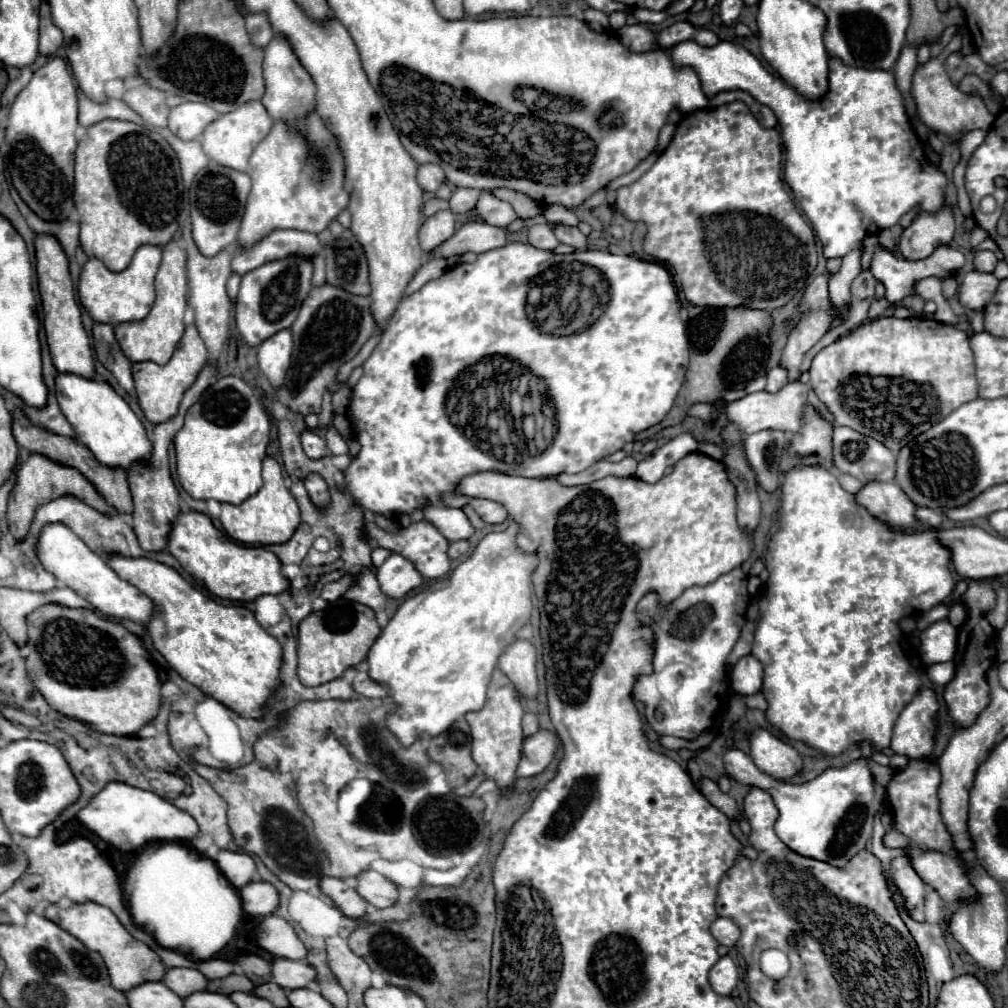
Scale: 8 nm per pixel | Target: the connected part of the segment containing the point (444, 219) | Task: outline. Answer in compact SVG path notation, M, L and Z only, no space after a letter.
M439 211L433 217L429 217L419 231L421 249L429 253L441 243L445 243L445 239L451 239L453 233L455 233L455 215L451 211Z

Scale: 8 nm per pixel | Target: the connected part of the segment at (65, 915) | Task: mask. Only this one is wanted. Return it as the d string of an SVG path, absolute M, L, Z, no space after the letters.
M81 903L69 909L63 909L59 905L49 905L45 909L45 917L57 923L67 933L71 933L73 937L77 937L91 951L101 953L105 965L109 967L111 985L119 991L129 991L147 981L161 981L167 971L167 967L161 963L161 957L153 949L149 949L145 943L133 939L133 935L129 935L129 931L121 925L121 921L113 915L113 911L109 911L103 905Z

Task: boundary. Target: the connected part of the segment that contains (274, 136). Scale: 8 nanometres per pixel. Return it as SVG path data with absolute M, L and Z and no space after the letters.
M317 113L309 115L301 127L289 127L283 121L273 123L271 133L255 147L251 159L251 181L253 189L249 193L249 203L241 221L239 247L253 247L257 239L269 235L275 229L297 229L309 233L321 233L349 203L349 193L343 189L343 155L333 133L325 127Z

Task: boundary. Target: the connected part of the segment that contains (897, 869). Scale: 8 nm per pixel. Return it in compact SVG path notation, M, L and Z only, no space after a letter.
M903 855L903 857L893 859L889 873L891 873L891 881L895 883L895 887L901 891L901 895L905 899L905 911L909 913L909 917L915 921L925 921L925 913L923 913L925 883L913 871L909 857Z

